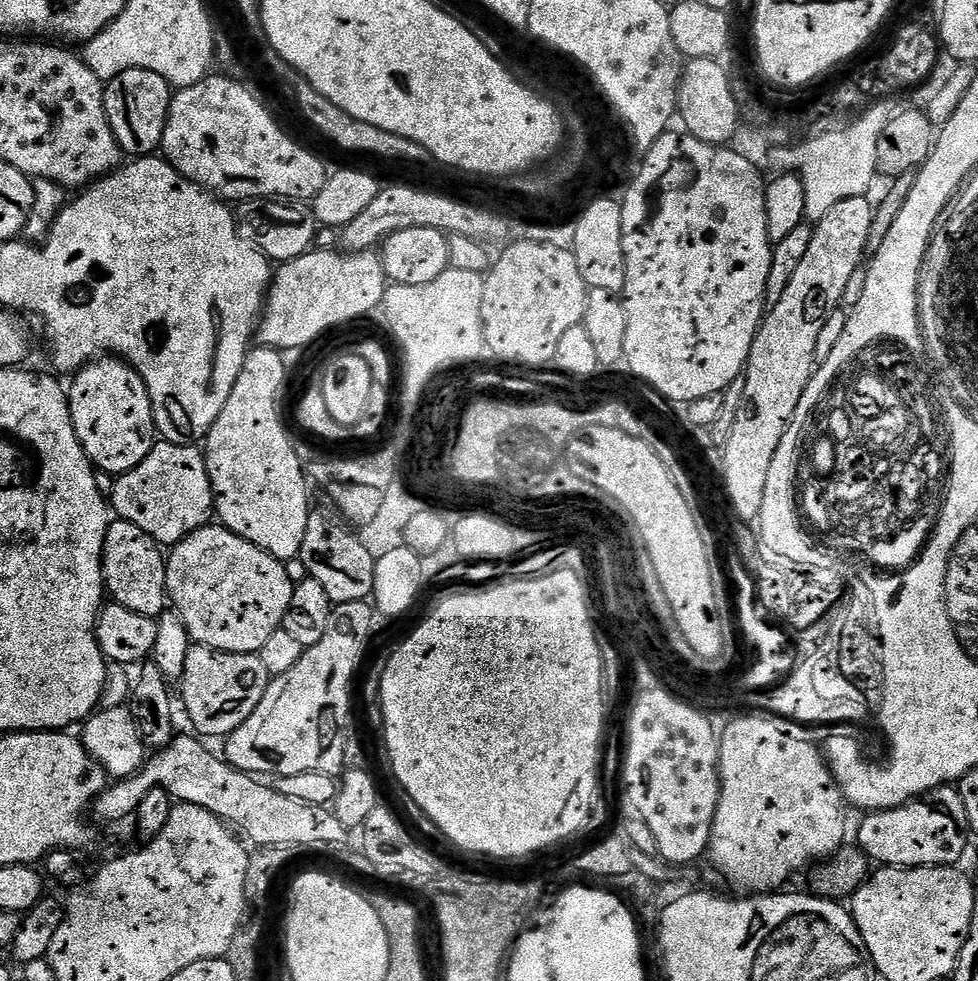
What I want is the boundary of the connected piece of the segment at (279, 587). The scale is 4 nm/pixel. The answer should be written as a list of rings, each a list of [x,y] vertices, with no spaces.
[[[205,526],[194,530],[185,538],[179,540],[177,544],[171,545],[170,551],[167,553],[168,569],[166,570],[166,586],[168,587],[168,599],[171,607],[174,609],[180,621],[186,626],[188,638],[192,644],[201,644],[207,648],[213,648],[219,652],[233,652],[234,654],[253,654],[259,653],[260,647],[265,644],[266,638],[270,638],[270,634],[274,634],[274,630],[278,630],[284,623],[284,615],[290,606],[290,598],[294,587],[294,580],[288,577],[288,572],[281,561],[276,560],[270,554],[266,554],[258,546],[254,546],[250,542],[246,542],[246,538],[242,538],[238,534],[234,534],[229,528],[223,526]]]

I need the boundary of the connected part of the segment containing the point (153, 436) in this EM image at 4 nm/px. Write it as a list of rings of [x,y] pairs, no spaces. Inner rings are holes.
[[[96,358],[91,364],[85,364],[71,380],[72,388],[70,384],[67,389],[68,409],[88,459],[99,471],[114,477],[134,470],[158,440],[152,400],[144,379],[125,360]]]

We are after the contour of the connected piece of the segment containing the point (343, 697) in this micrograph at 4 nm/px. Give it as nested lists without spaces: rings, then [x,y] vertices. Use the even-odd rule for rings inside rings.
[[[368,600],[335,605],[330,614],[330,626],[326,626],[326,634],[322,634],[318,646],[306,648],[297,665],[286,674],[271,677],[266,694],[262,694],[262,702],[258,702],[254,714],[250,714],[250,718],[223,741],[224,759],[238,771],[260,778],[304,776],[307,772],[316,776],[339,777],[345,771],[343,755],[350,737],[348,727],[352,724],[352,679],[368,652],[376,620],[378,613]]]

